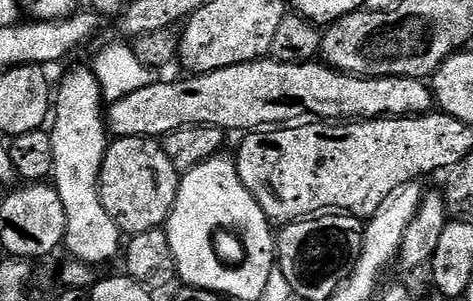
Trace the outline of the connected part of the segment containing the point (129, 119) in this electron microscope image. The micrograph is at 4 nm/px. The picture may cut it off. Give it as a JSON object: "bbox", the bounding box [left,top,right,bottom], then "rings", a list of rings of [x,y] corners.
{"bbox":[107,59,435,139],"rings":[[[272,59],[248,61],[235,67],[223,67],[219,71],[189,75],[184,79],[186,81],[159,79],[153,85],[112,102],[107,109],[108,132],[114,138],[164,139],[171,131],[185,129],[188,125],[214,125],[226,131],[261,131],[266,127],[281,127],[309,118],[324,119],[329,123],[348,123],[375,121],[378,117],[416,117],[435,109],[432,88],[424,80],[416,77],[355,77],[317,59],[303,63],[283,63]]]}

